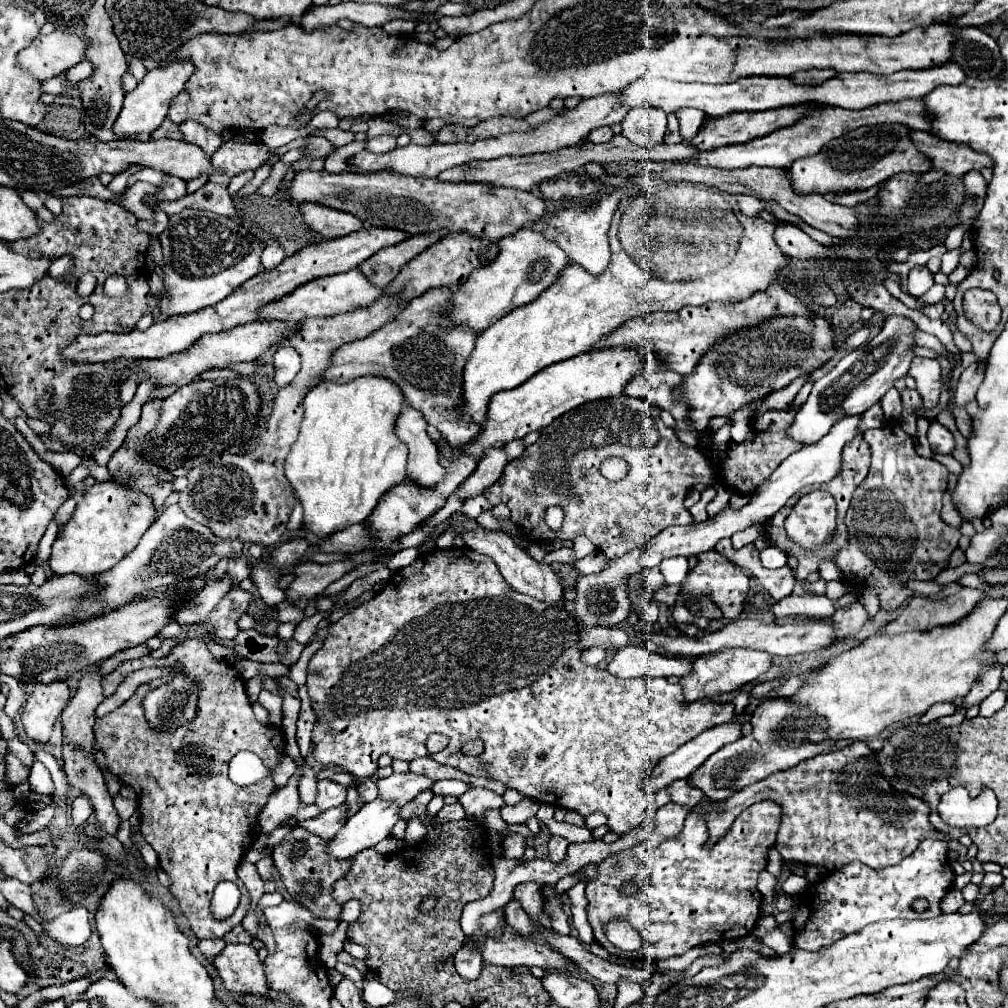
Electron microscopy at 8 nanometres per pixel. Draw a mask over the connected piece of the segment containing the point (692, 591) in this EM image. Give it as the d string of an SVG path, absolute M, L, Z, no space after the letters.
M709 550L709 552L701 552L695 556L697 558L697 566L691 568L681 584L681 592L679 592L679 598L677 602L673 604L673 618L677 624L693 624L697 628L705 628L711 624L709 618L703 618L701 614L693 612L687 604L689 602L699 602L701 598L709 598L711 602L715 602L721 610L723 610L723 616L733 620L737 618L743 608L745 608L745 598L747 598L747 592L749 592L749 576L737 566L733 564L731 560L727 560L723 554L715 552L715 550Z

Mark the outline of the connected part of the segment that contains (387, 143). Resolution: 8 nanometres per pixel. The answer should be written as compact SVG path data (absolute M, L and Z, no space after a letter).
M383 134L383 136L377 136L377 138L367 142L367 148L371 152L389 152L395 146L397 146L397 138L393 134Z

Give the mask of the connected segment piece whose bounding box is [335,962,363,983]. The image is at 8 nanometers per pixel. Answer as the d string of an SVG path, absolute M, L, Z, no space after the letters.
M338 962L335 969L344 976L347 976L353 982L360 983L363 980L362 974L353 966Z

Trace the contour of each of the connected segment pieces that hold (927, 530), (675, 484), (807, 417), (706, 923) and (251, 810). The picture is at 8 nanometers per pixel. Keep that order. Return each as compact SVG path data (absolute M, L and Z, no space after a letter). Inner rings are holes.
M885 424L881 428L865 430L863 440L871 448L871 468L861 486L853 492L851 508L845 516L849 528L849 546L837 554L835 564L847 574L845 580L857 582L859 586L875 586L879 590L881 608L893 610L911 594L909 590L901 588L903 582L933 580L947 566L951 552L957 548L961 532L941 518L943 494L949 480L949 470L941 462L919 456L913 436L903 432L899 424Z
M615 396L599 402L587 402L555 418L549 426L541 430L541 434L547 434L547 438L541 436L535 444L531 444L531 448L527 448L523 456L505 466L503 476L495 484L483 490L483 496L493 506L499 502L507 504L513 522L517 522L517 526L525 532L525 538L529 538L531 542L541 542L549 538L573 540L577 536L587 536L609 558L619 558L629 550L647 544L653 536L669 526L695 524L693 516L683 506L683 500L689 488L693 488L695 484L711 484L715 480L711 460L705 458L697 448L689 448L679 442L679 438L675 438L675 432L661 422L657 406L641 398ZM613 456L629 462L629 474L619 482L609 482L599 472L601 462ZM553 504L563 508L565 512L563 526L557 532L553 532L545 524L545 510Z
M887 316L879 334L865 348L849 352L827 376L815 382L807 402L801 406L793 426L789 428L789 436L797 442L813 444L821 436L825 436L825 432L829 432L829 428L837 420L841 420L841 416L863 414L867 408L879 402L899 378L907 376L911 362L915 358L913 334L917 330L919 328L915 326L915 322L909 322L907 316Z
M703 798L688 814L681 834L667 840L663 846L647 850L645 844L637 844L609 856L609 860L599 864L599 878L587 882L585 898L589 900L587 920L593 928L595 940L603 948L621 958L665 960L671 956L681 956L693 946L737 940L753 932L761 906L757 878L767 866L769 850L775 848L783 810L773 800L755 802L735 818L727 834L719 838L711 852L707 852L703 850L703 844L709 840L709 830L702 812L718 803ZM625 880L635 880L641 888L639 894L631 898L623 896L619 888ZM609 916L623 916L631 922L631 926L641 934L641 950L625 952L607 942L603 922Z
M199 638L179 642L173 652L163 658L151 658L147 654L119 664L103 678L103 694L113 696L125 676L135 670L145 666L169 666L175 660L179 660L178 668L195 682L199 692L195 718L171 730L157 730L149 726L145 720L143 698L147 692L167 683L164 678L159 678L149 684L141 684L123 706L103 718L97 718L95 740L107 756L109 770L123 784L135 788L143 814L141 834L159 854L161 868L171 878L171 892L179 900L191 930L199 940L223 938L241 924L249 908L249 892L241 886L241 902L237 910L229 918L217 920L211 914L215 886L223 880L231 880L239 886L237 866L259 834L259 814L263 806L269 796L277 792L271 776L255 782L253 786L233 784L227 776L227 764L237 752L249 750L255 752L267 768L275 768L285 756L287 742L281 728L273 724L259 724L237 668L215 658Z

